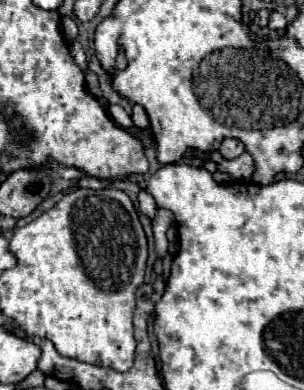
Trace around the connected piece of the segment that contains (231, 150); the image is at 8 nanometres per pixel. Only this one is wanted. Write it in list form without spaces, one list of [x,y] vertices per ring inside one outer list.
[[[228,137],[228,139],[222,141],[222,145],[220,145],[218,151],[220,151],[222,157],[232,159],[232,157],[238,157],[240,153],[244,153],[244,143],[242,143],[240,139],[232,139],[232,137]]]

